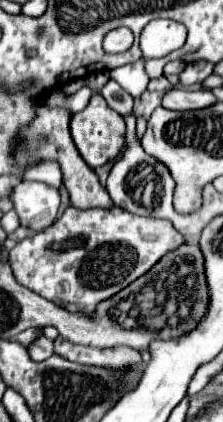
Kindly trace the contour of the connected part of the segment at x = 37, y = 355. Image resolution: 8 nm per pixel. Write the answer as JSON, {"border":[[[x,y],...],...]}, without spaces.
{"border":[[[40,337],[38,341],[34,341],[30,347],[28,347],[28,353],[30,353],[30,357],[32,359],[36,359],[36,361],[42,361],[44,357],[48,359],[50,355],[52,355],[52,339],[48,339],[48,337]]]}

